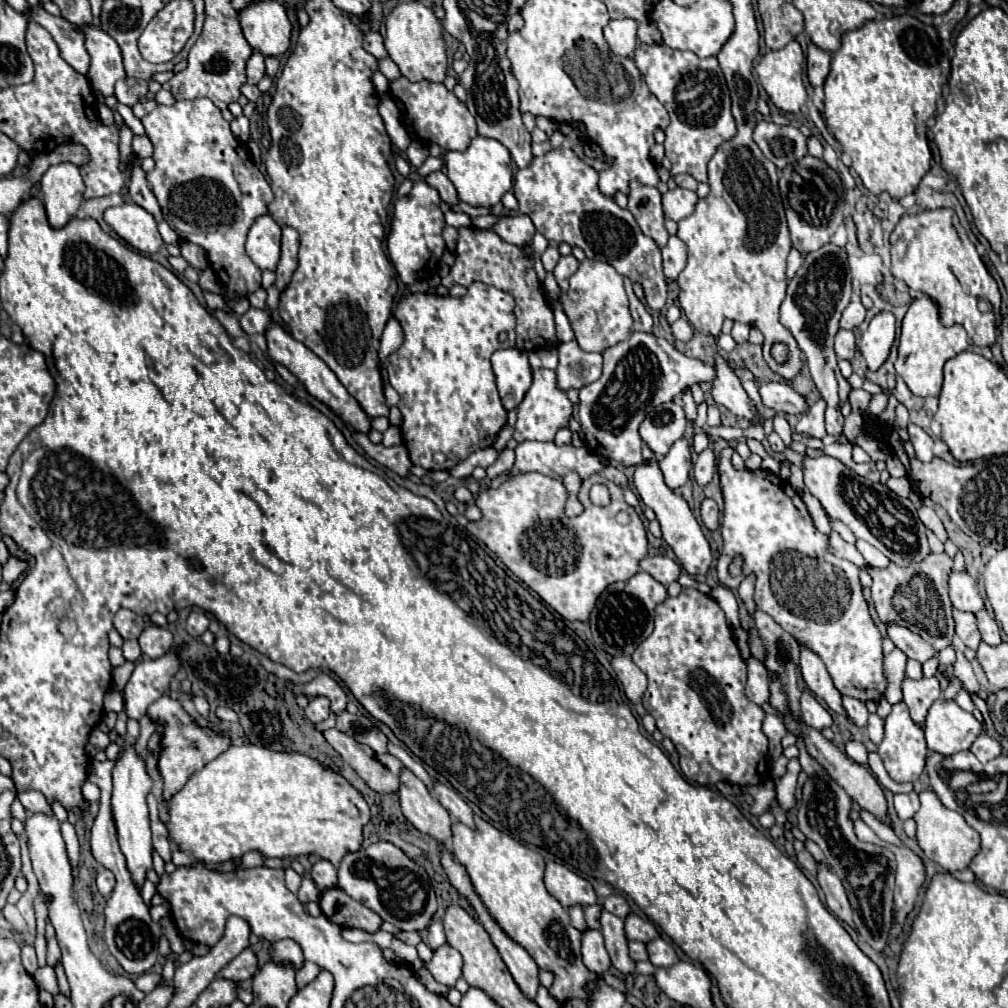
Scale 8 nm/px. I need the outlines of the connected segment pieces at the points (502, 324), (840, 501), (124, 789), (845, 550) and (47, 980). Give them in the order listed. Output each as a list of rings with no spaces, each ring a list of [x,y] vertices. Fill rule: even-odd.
[[[472,283],[464,297],[440,297],[430,293],[408,293],[404,295],[394,315],[398,317],[404,329],[404,343],[398,351],[394,351],[386,363],[388,381],[398,391],[402,411],[402,437],[404,445],[410,453],[410,461],[422,469],[446,469],[450,471],[454,465],[464,461],[470,453],[478,449],[486,449],[494,443],[498,431],[506,425],[506,409],[502,407],[494,373],[490,367],[490,355],[496,349],[514,347],[514,297],[506,291],[496,289],[486,283]],[[498,333],[508,333],[506,341],[498,339]],[[442,453],[446,459],[442,463],[434,461],[434,455]]]
[[[806,455],[802,467],[804,467],[804,485],[822,503],[824,511],[830,517],[836,517],[842,523],[846,523],[856,537],[880,549],[890,561],[906,567],[914,561],[922,561],[928,555],[930,547],[924,533],[926,527],[918,519],[916,507],[912,505],[910,499],[902,499],[886,485],[856,475],[842,461],[828,455],[820,457]]]
[[[124,745],[120,751],[120,757],[114,763],[112,771],[114,779],[114,789],[112,789],[112,819],[116,825],[118,833],[118,843],[120,851],[126,857],[126,865],[132,877],[132,883],[142,889],[146,881],[146,873],[152,869],[152,835],[150,835],[150,817],[148,817],[148,805],[146,797],[152,791],[152,779],[146,773],[146,763],[144,759],[136,753],[134,745]]]
[[[832,531],[830,535],[828,535],[828,543],[830,543],[830,551],[832,551],[832,553],[836,553],[836,555],[840,555],[842,558],[846,557],[847,560],[856,563],[858,567],[860,567],[860,565],[866,565],[864,557],[858,553],[857,548],[845,542],[836,531]],[[834,537],[836,537],[838,541],[834,541]]]
[[[42,967],[34,973],[34,981],[40,989],[46,989],[50,991],[52,995],[56,995],[60,989],[58,989],[58,981],[56,981],[56,973],[52,967]]]

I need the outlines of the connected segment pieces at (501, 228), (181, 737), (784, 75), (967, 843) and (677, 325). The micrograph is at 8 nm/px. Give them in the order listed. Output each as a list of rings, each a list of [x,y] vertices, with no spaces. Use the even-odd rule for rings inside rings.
[[[518,213],[518,215],[502,215],[498,221],[490,227],[496,235],[500,235],[502,241],[516,245],[516,247],[526,247],[532,243],[532,237],[536,233],[534,223],[528,215]]]
[[[168,695],[160,697],[158,701],[154,701],[148,707],[148,713],[154,721],[166,721],[166,729],[162,731],[162,755],[160,755],[160,763],[158,769],[164,777],[164,799],[170,799],[176,791],[180,791],[188,777],[194,771],[200,771],[206,763],[210,763],[212,759],[216,759],[222,751],[226,751],[230,747],[230,737],[228,735],[216,735],[210,729],[200,729],[194,725],[194,719],[182,709],[182,705],[174,699],[170,699]]]
[[[792,39],[780,51],[768,51],[756,67],[764,91],[784,113],[798,113],[806,103],[802,67],[804,53],[796,39]]]
[[[932,791],[920,793],[920,809],[914,815],[914,821],[916,821],[916,841],[924,851],[924,855],[936,861],[940,867],[944,867],[950,873],[968,869],[970,861],[980,851],[978,833],[964,821],[962,815],[946,809]]]
[[[682,317],[682,319],[674,321],[670,327],[672,327],[672,333],[674,333],[676,339],[680,339],[680,341],[684,341],[684,343],[692,339],[692,325],[688,323],[688,319]]]

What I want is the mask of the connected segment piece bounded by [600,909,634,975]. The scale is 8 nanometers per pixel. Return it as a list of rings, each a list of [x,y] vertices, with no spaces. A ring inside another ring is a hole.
[[[600,911],[600,923],[602,923],[602,935],[606,941],[608,955],[612,959],[612,965],[622,971],[624,975],[634,973],[634,961],[628,955],[628,939],[624,933],[624,921],[612,915],[610,911]]]

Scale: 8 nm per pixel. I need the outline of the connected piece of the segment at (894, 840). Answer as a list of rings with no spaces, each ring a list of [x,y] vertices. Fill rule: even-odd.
[[[866,810],[860,811],[861,819],[872,828],[872,830],[876,833],[876,835],[882,839],[883,841],[892,843],[894,845],[901,845],[902,841],[900,838],[894,833],[893,829],[891,829],[886,824],[878,821],[873,815],[871,815]]]

